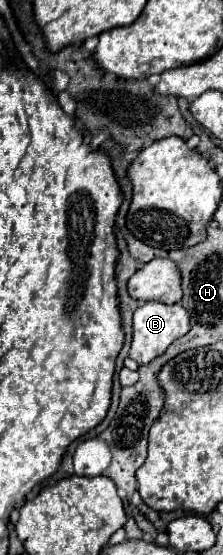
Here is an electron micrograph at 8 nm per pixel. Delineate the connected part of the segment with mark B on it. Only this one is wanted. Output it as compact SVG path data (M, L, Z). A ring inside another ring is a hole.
M146 302L144 306L140 306L134 312L132 322L134 322L134 338L132 338L130 358L136 360L138 364L152 362L160 354L164 354L172 342L176 342L178 338L182 338L190 330L188 310L184 310L184 306L180 306L180 304L168 306L168 304L162 304L162 302Z

